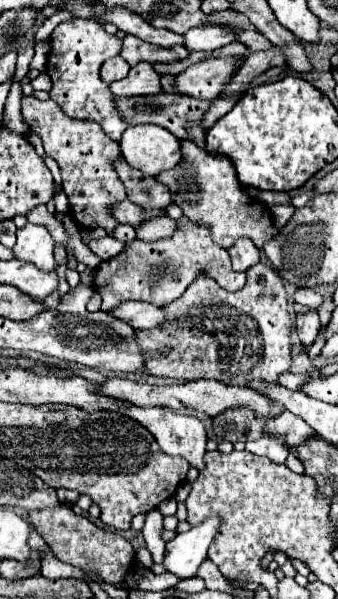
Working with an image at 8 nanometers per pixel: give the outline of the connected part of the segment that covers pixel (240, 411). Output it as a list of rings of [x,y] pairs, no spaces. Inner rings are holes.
[[[268,398],[270,400],[270,414],[268,418],[262,418],[258,416],[256,412],[252,410],[246,410],[246,408],[232,408],[228,409],[218,416],[212,418],[212,428],[214,428],[214,434],[222,440],[228,440],[232,444],[238,441],[251,441],[252,438],[260,438],[260,436],[270,436],[272,440],[284,444],[282,436],[274,436],[270,432],[266,432],[266,422],[280,416],[286,408],[282,406],[282,402],[274,400],[274,398]]]

